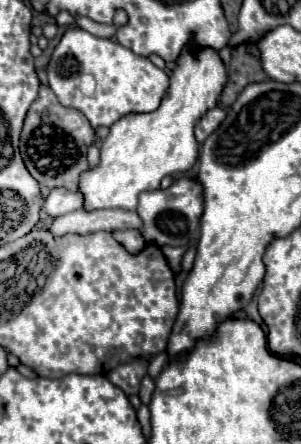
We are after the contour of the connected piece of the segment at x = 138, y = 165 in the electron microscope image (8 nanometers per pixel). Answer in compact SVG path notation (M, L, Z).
M210 47L198 49L198 51L186 49L178 59L178 67L170 75L170 87L168 87L160 107L152 113L126 115L110 127L110 135L102 141L102 147L100 147L100 163L80 175L78 191L82 193L84 209L86 211L96 211L96 209L134 211L138 205L138 195L142 191L156 191L156 189L160 189L160 181L166 175L188 171L196 163L198 149L200 149L200 145L194 137L194 127L206 111L210 111L212 107L218 105L218 97L220 97L226 81L228 81L226 67L224 67L218 51L214 51Z

